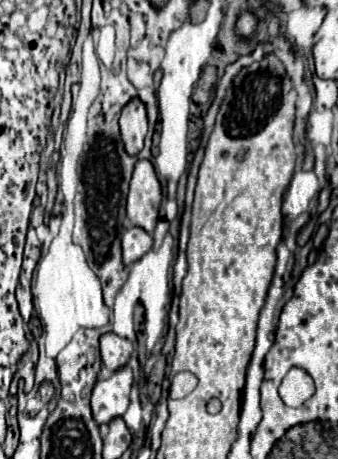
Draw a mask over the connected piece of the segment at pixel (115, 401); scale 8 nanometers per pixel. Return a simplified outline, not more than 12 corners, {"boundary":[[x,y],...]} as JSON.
{"boundary":[[124,365],[98,379],[92,413],[100,423],[124,415],[132,369]]}

